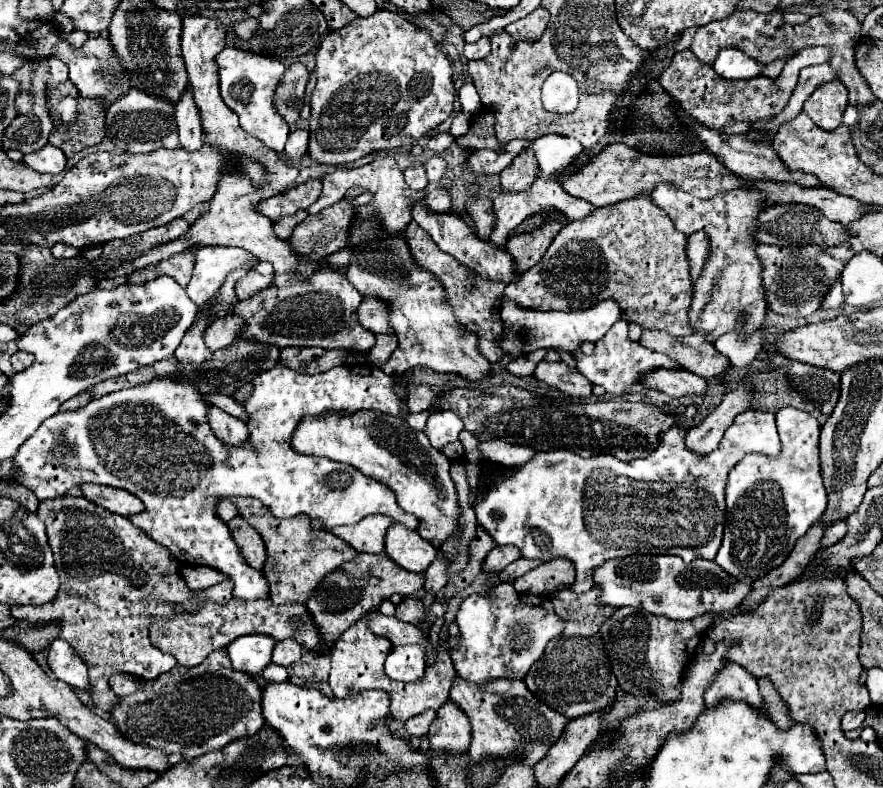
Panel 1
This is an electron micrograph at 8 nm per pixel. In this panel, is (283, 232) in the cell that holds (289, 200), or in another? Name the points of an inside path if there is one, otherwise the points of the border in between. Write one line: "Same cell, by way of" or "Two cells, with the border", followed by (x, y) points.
Two cells, with the border (274, 223), (277, 222), (277, 220), (280, 220), (281, 218), (293, 216), (295, 212), (301, 210), (307, 211)

